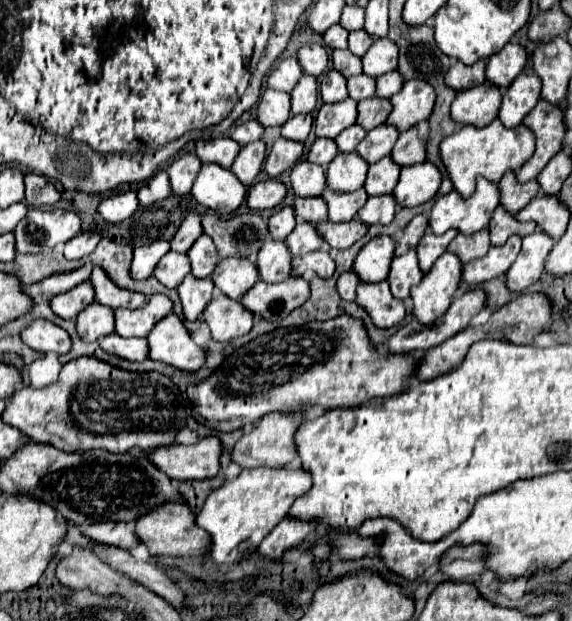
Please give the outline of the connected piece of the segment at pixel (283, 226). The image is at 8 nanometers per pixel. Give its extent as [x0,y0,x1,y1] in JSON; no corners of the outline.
[269,206,297,240]

